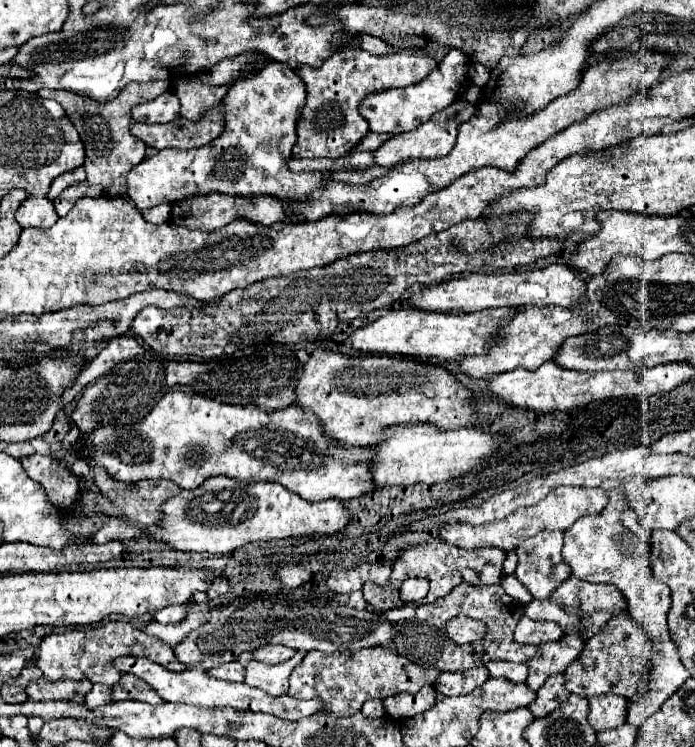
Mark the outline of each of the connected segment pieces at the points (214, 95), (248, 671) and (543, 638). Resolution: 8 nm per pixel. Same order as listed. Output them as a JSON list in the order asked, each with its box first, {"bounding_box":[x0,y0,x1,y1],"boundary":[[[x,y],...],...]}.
[{"bounding_box":[171,79,233,121],"boundary":[[[181,79],[177,85],[171,87],[171,91],[181,101],[181,115],[191,121],[197,121],[197,117],[201,117],[201,113],[209,105],[217,105],[217,101],[221,101],[225,97],[225,93],[229,91],[231,85],[233,83],[215,87],[215,85],[197,81],[197,79]]]},{"bounding_box":[245,651,303,695],"boundary":[[[297,651],[295,657],[291,657],[289,661],[275,665],[251,659],[245,665],[245,683],[251,687],[265,689],[267,693],[281,695],[289,689],[289,675],[301,661],[303,661],[303,651]]]},{"bounding_box":[515,617,563,645],"boundary":[[[521,617],[515,629],[515,639],[519,643],[529,643],[529,645],[539,645],[547,641],[559,641],[563,639],[563,629],[553,623],[553,621],[537,621],[529,617]]]}]

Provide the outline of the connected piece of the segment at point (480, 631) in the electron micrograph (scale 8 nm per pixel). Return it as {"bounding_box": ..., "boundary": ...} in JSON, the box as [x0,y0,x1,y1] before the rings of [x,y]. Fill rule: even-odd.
{"bounding_box":[447,617,485,645],"boundary":[[[453,617],[447,625],[447,633],[453,641],[459,641],[459,645],[481,639],[485,635],[485,625],[481,621],[471,621],[467,617]]]}

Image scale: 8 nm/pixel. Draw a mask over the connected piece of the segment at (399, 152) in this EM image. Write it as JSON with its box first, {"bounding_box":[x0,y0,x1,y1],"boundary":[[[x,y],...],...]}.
{"bounding_box":[375,99,477,167],"boundary":[[[457,99],[453,101],[447,109],[443,109],[441,113],[437,113],[433,119],[421,123],[417,129],[407,131],[407,133],[399,133],[393,135],[389,141],[385,141],[375,153],[377,153],[377,165],[381,167],[393,167],[399,161],[405,159],[417,159],[417,157],[445,157],[453,147],[455,147],[455,139],[457,139],[457,129],[463,121],[469,121],[473,115],[477,115],[477,105],[469,103],[465,99]]]}

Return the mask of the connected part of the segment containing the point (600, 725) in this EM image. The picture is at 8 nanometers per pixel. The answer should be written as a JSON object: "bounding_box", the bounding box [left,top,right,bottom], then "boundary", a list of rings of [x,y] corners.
{"bounding_box":[589,693,627,731],"boundary":[[[615,693],[589,699],[589,723],[593,729],[605,731],[623,725],[627,719],[627,699]]]}

